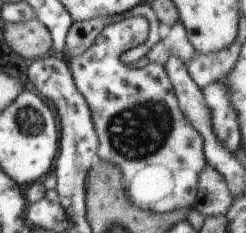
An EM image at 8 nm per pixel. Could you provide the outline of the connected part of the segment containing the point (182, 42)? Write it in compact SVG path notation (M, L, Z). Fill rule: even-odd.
M177 22L171 27L171 32L155 44L147 54L151 63L158 63L164 66L169 58L179 58L181 61L189 61L196 51L187 37L182 23Z

